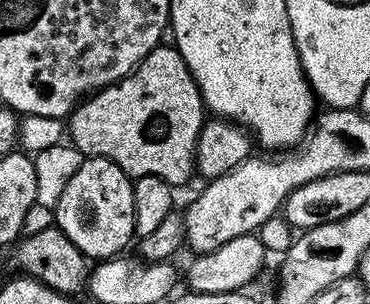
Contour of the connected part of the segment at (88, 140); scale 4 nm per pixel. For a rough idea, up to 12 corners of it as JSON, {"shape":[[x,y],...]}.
{"shape":[[173,46],[79,101],[69,140],[127,176],[196,175],[203,96]]}

